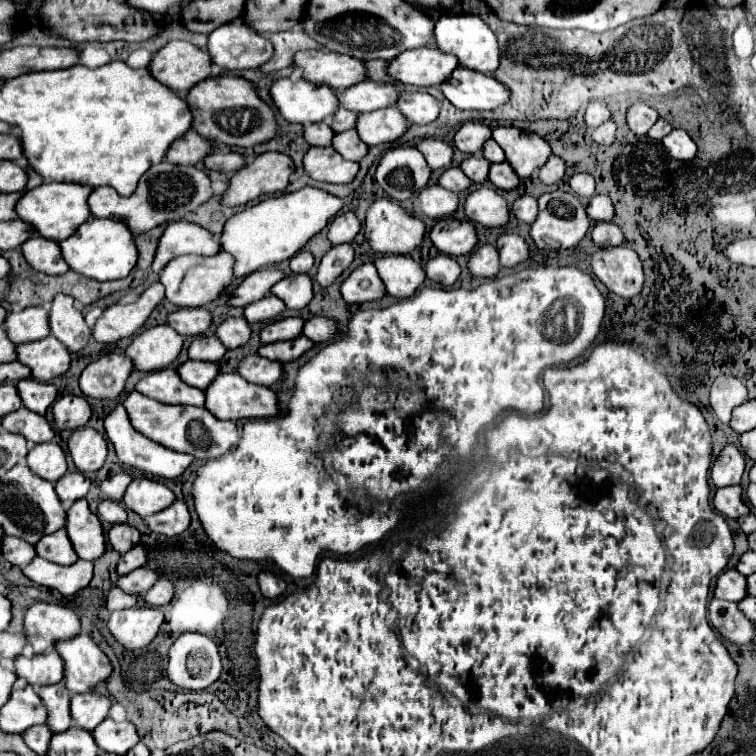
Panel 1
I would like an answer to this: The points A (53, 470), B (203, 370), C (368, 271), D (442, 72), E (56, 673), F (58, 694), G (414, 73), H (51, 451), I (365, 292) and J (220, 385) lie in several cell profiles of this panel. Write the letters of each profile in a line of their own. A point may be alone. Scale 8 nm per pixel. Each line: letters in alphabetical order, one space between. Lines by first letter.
A H
B
C I
D G
E
F
J

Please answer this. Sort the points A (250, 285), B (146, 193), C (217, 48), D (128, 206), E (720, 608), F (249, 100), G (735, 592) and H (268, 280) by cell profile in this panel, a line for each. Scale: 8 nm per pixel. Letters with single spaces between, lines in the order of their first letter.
A H
B D
C
E
F
G

